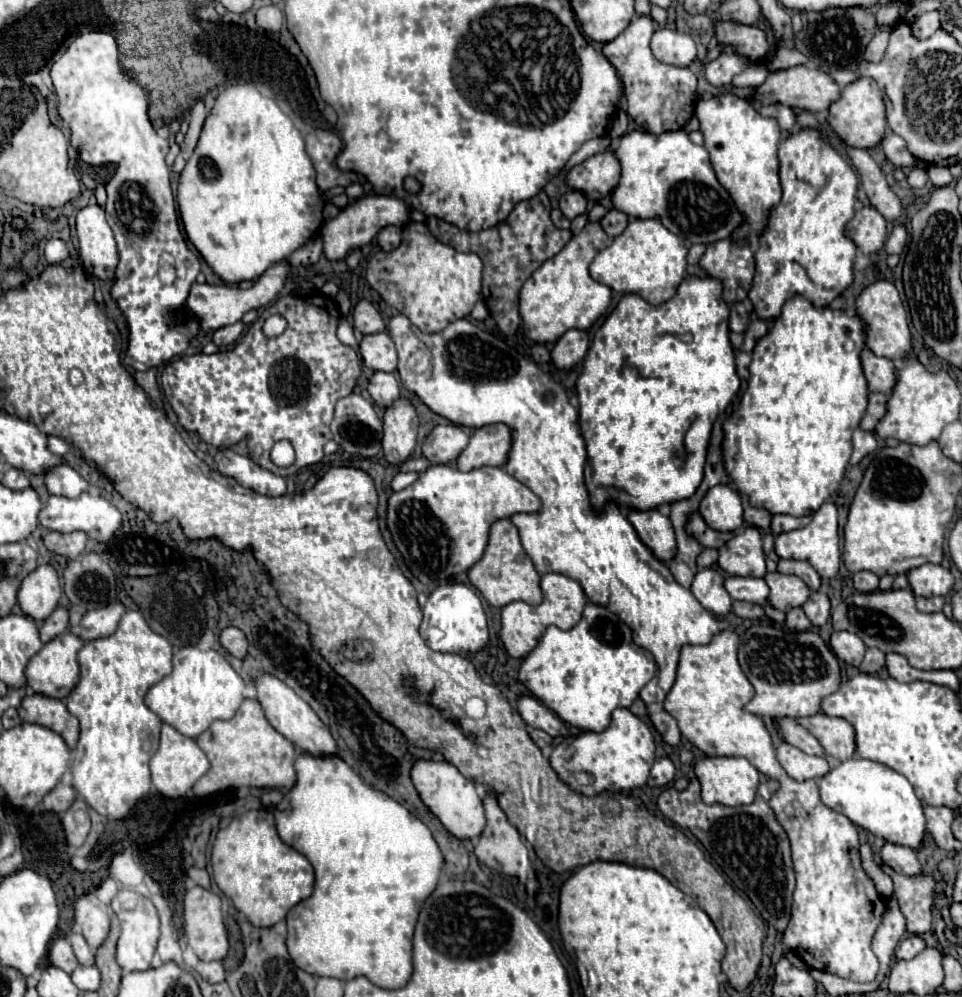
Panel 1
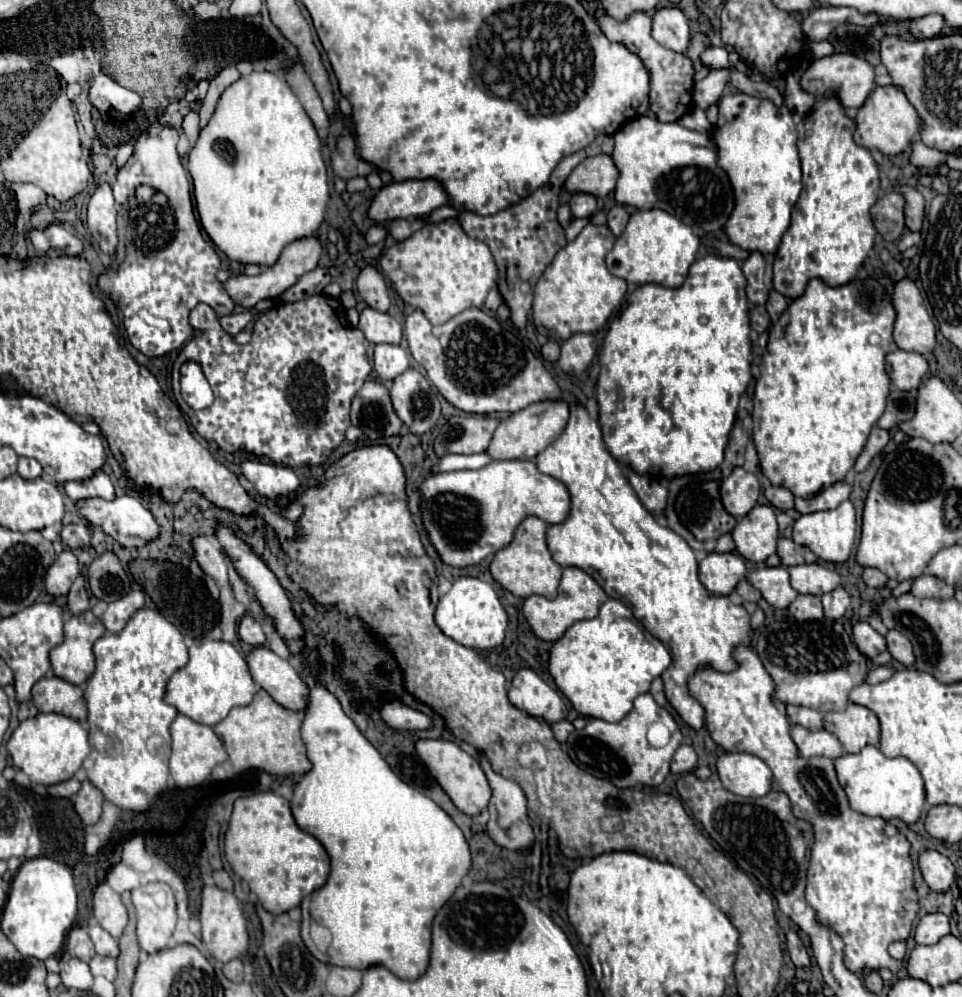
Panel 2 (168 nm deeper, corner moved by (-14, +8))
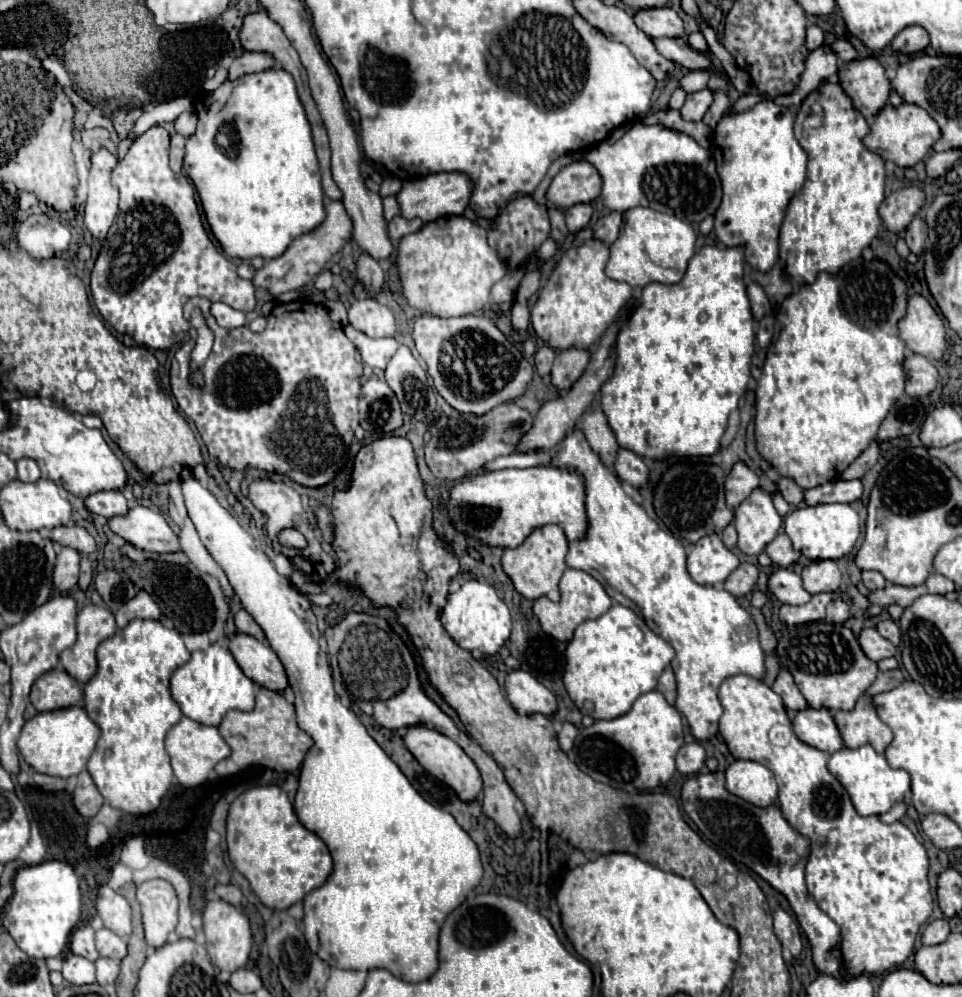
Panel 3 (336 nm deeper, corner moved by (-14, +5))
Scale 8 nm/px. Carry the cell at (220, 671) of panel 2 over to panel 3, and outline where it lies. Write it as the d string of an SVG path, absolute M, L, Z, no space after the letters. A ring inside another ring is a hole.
M225 640L212 644L208 650L192 652L192 658L172 674L170 692L182 714L206 726L218 726L228 710L248 712L254 708L254 682L244 676Z

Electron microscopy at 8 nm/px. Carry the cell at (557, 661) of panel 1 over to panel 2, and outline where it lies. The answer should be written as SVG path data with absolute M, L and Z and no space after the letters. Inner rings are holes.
M608 599L598 617L588 621L576 621L562 639L558 639L550 649L550 675L554 677L558 689L570 699L574 709L584 717L596 717L604 721L620 721L630 709L632 701L650 689L652 679L660 677L670 665L670 653L660 639L652 637L642 623L632 615L632 611L616 599Z

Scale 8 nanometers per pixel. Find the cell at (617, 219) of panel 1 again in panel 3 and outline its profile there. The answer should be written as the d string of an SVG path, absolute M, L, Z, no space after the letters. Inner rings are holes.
M610 212L608 216L598 218L598 222L594 224L594 238L600 238L604 244L612 244L618 238L620 224L622 224L620 212Z

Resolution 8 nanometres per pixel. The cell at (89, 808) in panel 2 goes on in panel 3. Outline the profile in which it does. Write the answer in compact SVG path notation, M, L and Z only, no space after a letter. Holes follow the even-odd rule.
M84 770L78 774L78 786L74 790L74 806L84 818L92 818L102 808L104 798L100 796L96 784L92 782L90 774Z

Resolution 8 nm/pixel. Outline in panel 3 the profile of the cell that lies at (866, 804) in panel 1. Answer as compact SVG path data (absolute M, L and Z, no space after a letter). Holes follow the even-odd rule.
M870 744L860 746L856 750L842 748L834 752L828 760L828 770L838 778L838 782L846 788L852 804L860 816L876 816L888 812L894 804L904 802L910 794L910 774L906 770L890 768L884 754L878 754Z

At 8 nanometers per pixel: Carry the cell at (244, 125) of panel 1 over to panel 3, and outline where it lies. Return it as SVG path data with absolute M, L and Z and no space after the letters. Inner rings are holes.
M266 70L260 74L246 74L238 80L226 80L211 96L205 96L202 100L199 98L195 104L195 111L198 128L194 136L186 140L184 170L198 190L204 216L214 238L220 242L228 258L250 260L254 256L260 256L266 260L274 260L282 256L282 252L290 246L294 238L312 232L318 224L322 224L322 220L326 218L322 204L324 192L320 184L320 170L314 152L312 132L304 108L298 100L294 78L286 70ZM218 90L220 94L216 100L224 100L222 108L214 106L216 110L200 110L202 106L212 104L210 100ZM229 119L234 119L230 126L235 126L239 135L240 152L236 158L224 154L216 144L216 135L220 127L228 123Z

